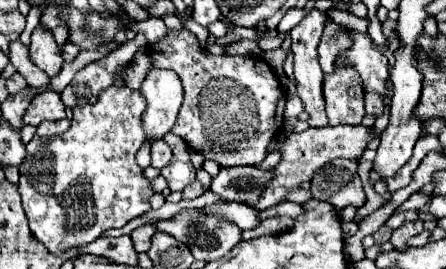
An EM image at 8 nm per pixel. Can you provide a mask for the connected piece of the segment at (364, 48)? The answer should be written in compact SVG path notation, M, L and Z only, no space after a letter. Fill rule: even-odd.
M346 29L346 31L352 37L352 47L340 51L336 55L334 65L356 69L362 79L364 93L376 91L384 99L386 81L389 79L388 59L384 57L384 53L380 53L374 47L374 41L368 33L360 33L354 29Z

